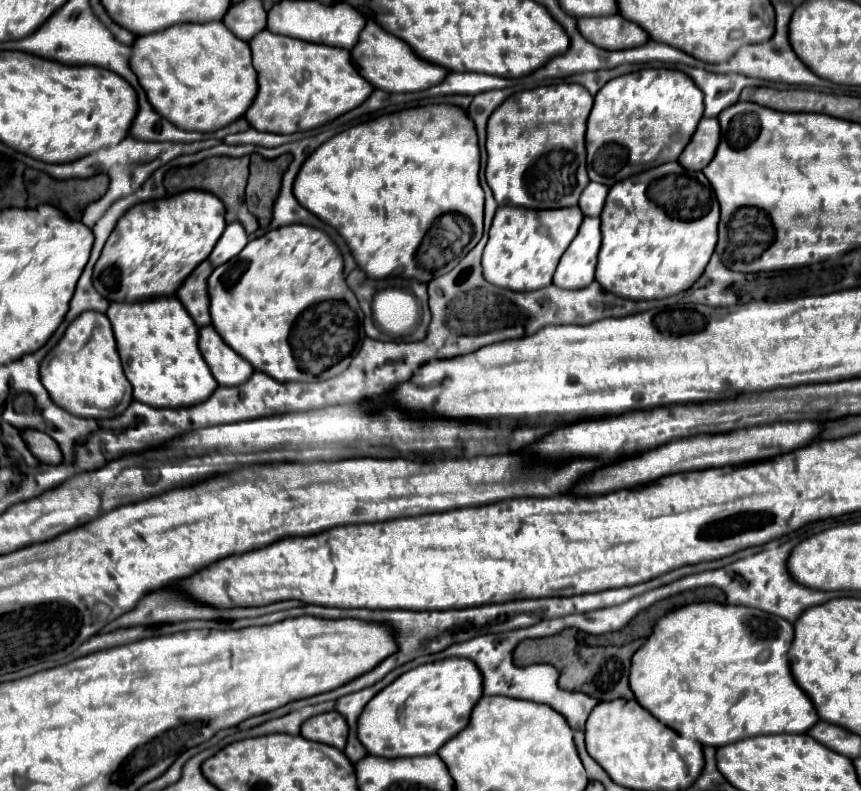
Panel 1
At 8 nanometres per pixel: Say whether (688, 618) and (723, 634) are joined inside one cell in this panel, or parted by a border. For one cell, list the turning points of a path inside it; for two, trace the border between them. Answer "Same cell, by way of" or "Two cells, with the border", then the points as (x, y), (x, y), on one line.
Same cell, by way of (698, 609), (723, 621)

